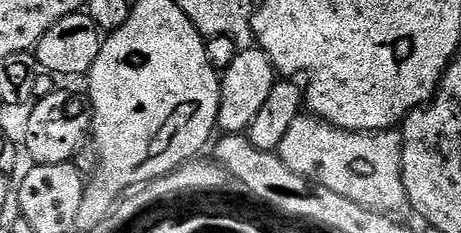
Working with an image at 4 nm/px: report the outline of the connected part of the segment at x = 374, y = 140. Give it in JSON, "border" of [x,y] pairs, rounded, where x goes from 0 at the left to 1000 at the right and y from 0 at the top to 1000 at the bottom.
{"border":[[[655,489],[631,524],[605,639],[610,687],[657,764],[685,773],[779,884],[816,910],[861,918],[885,880],[870,742],[868,562],[755,567]]]}

